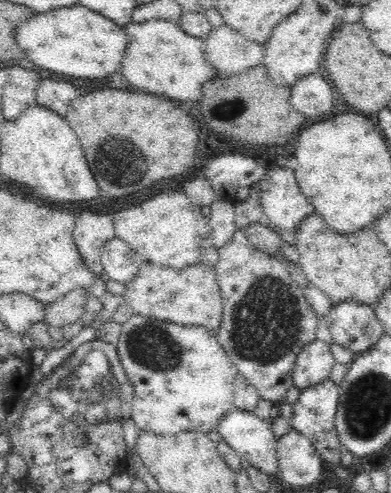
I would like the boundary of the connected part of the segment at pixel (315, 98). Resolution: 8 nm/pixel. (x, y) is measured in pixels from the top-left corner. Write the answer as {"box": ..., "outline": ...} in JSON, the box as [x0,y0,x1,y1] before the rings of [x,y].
{"box":[291,74,333,116],"outline":[[[308,74],[291,86],[291,106],[305,116],[323,116],[333,108],[331,84],[319,74]]]}

